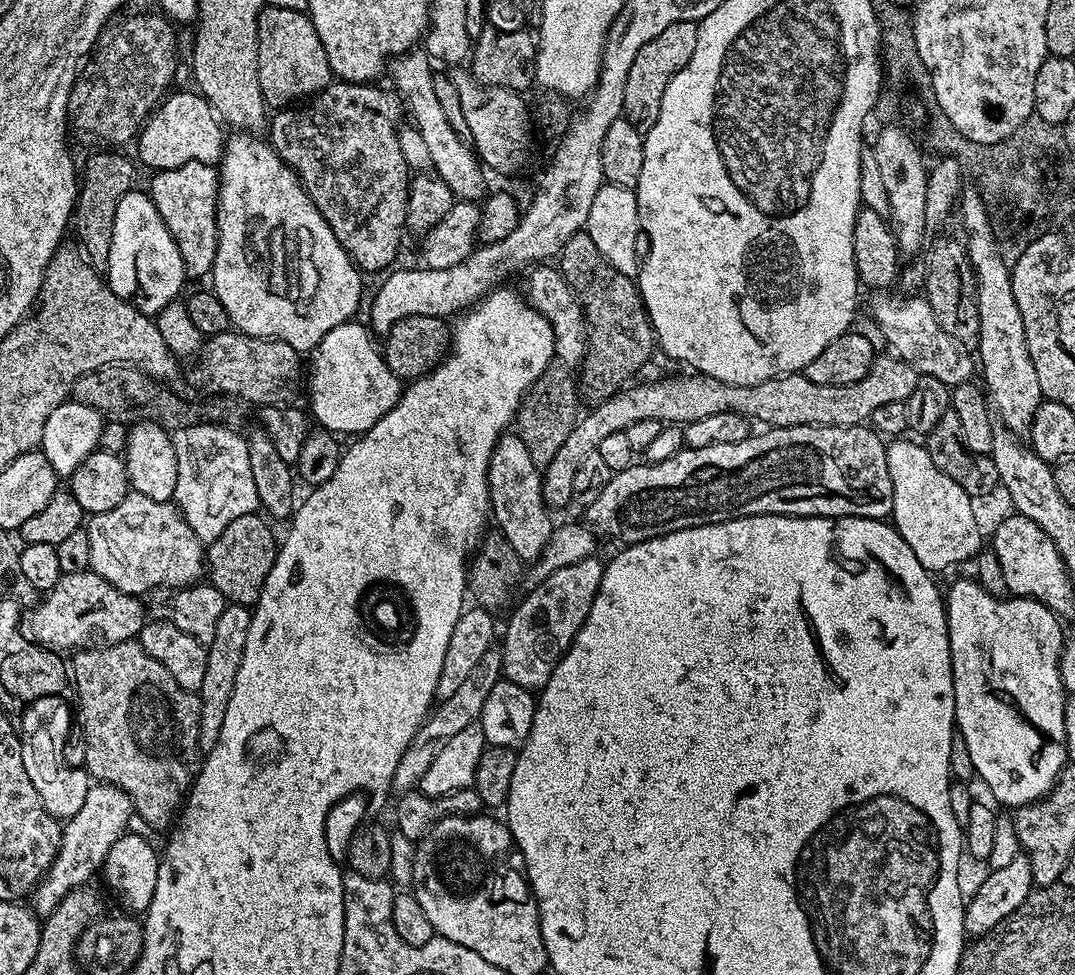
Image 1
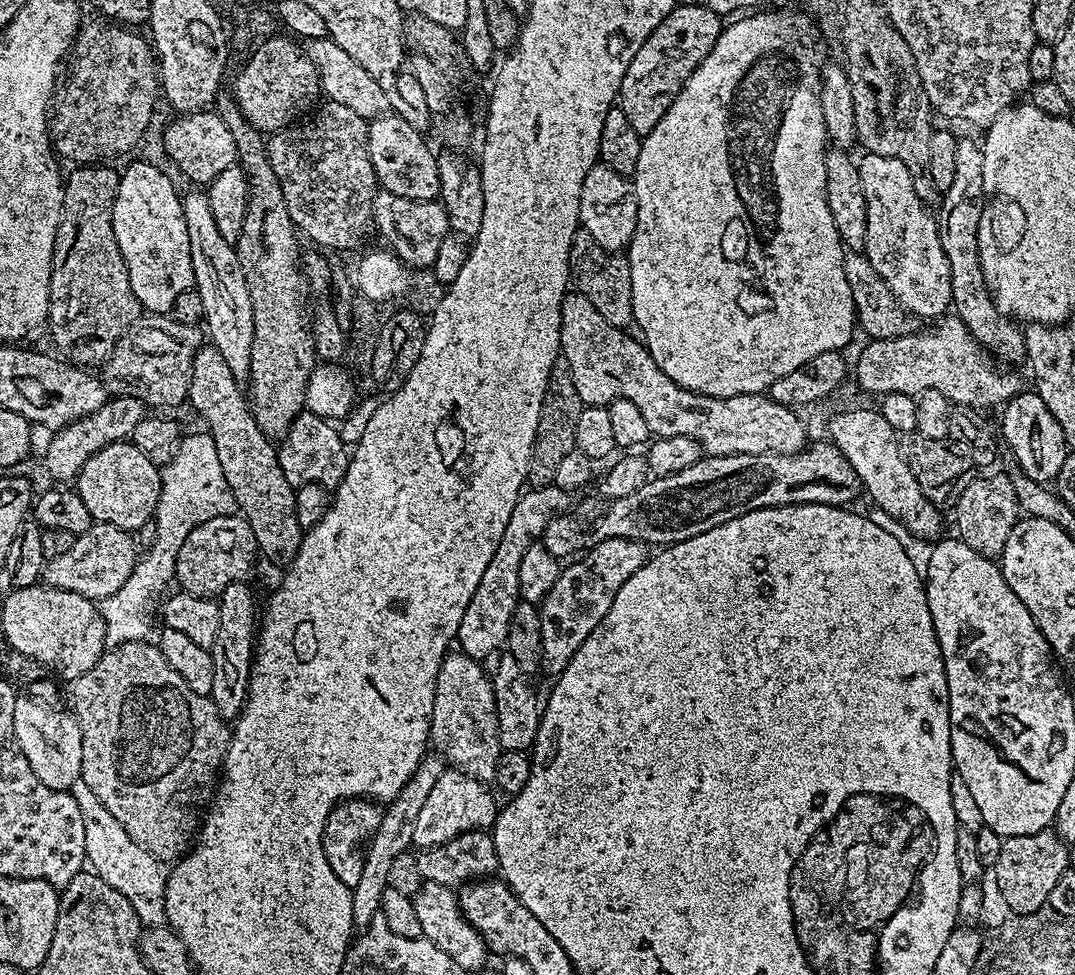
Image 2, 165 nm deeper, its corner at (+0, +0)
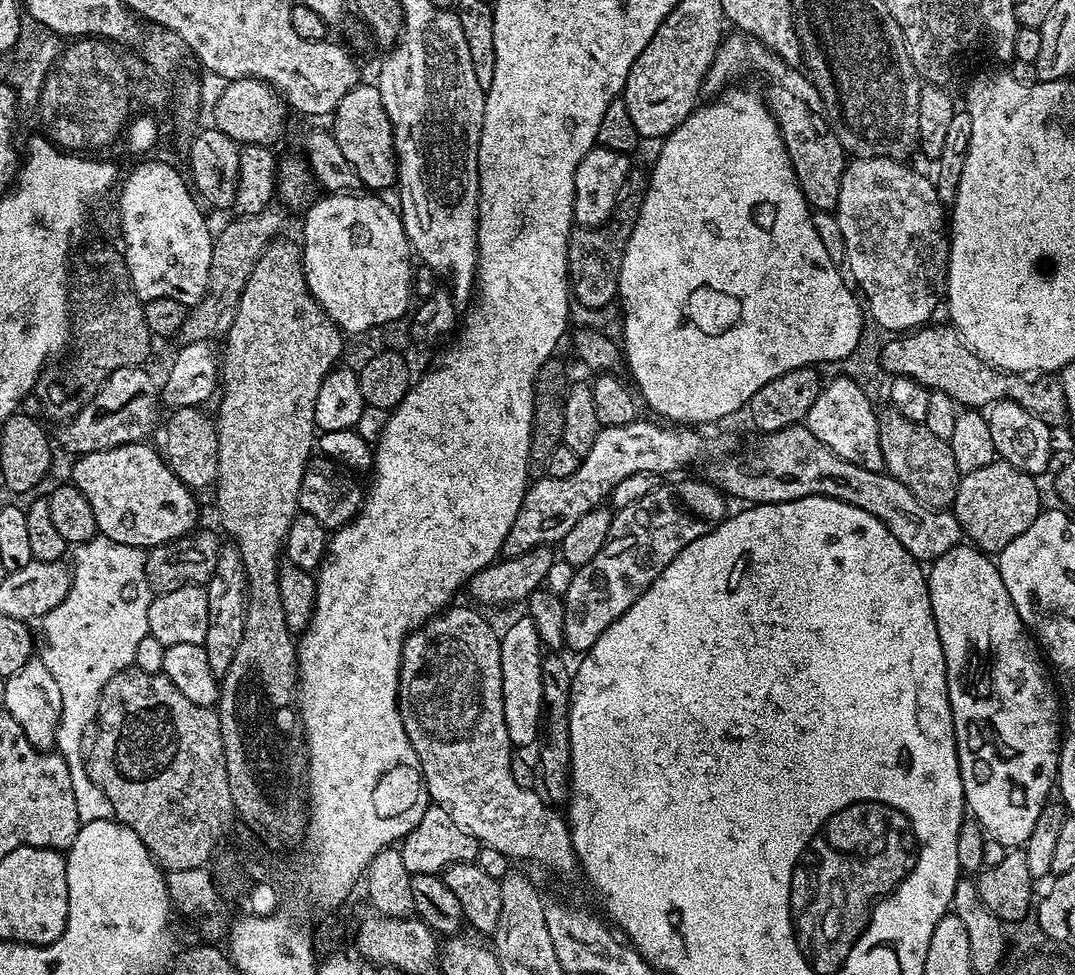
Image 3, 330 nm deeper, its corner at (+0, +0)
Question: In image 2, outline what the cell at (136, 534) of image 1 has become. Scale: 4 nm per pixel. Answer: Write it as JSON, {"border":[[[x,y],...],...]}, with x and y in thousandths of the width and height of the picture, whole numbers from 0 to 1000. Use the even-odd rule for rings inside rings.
{"border":[[[87,536],[86,541],[73,547],[65,564],[61,568],[54,568],[41,579],[39,595],[46,603],[57,603],[76,609],[82,615],[92,617],[106,605],[112,603],[116,595],[127,569],[123,559],[124,551],[101,537]]]}

